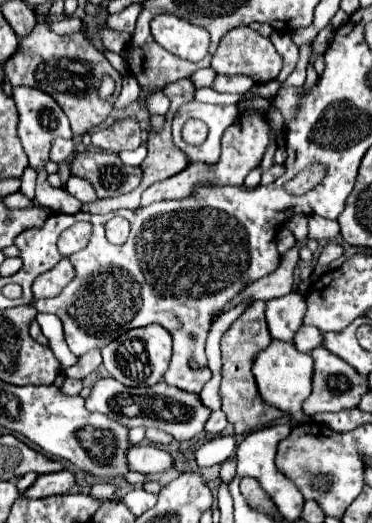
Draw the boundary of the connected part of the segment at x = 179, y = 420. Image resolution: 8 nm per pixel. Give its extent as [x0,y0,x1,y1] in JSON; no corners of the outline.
[86,377,210,441]

